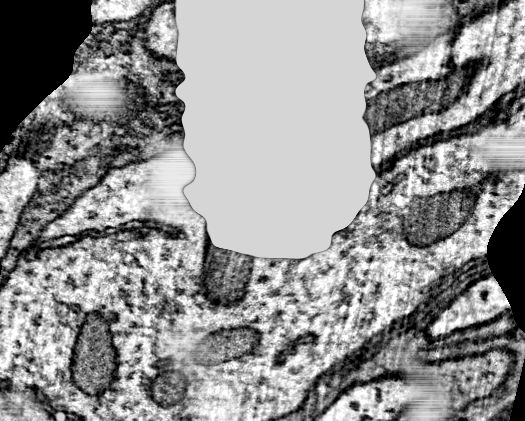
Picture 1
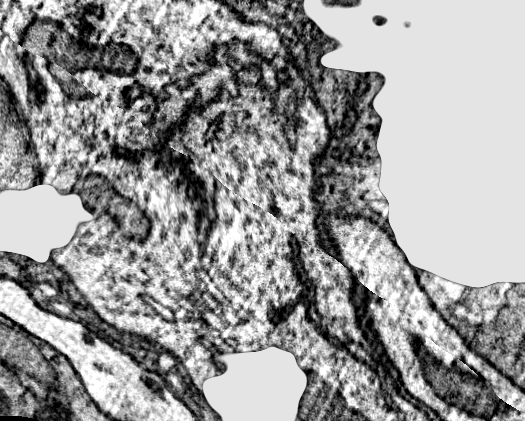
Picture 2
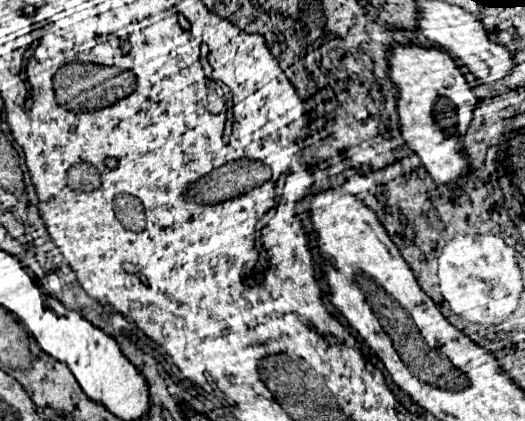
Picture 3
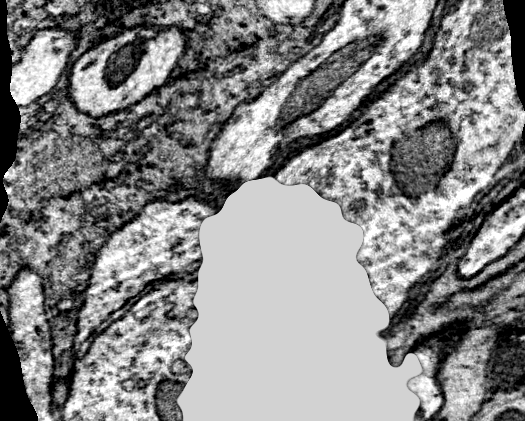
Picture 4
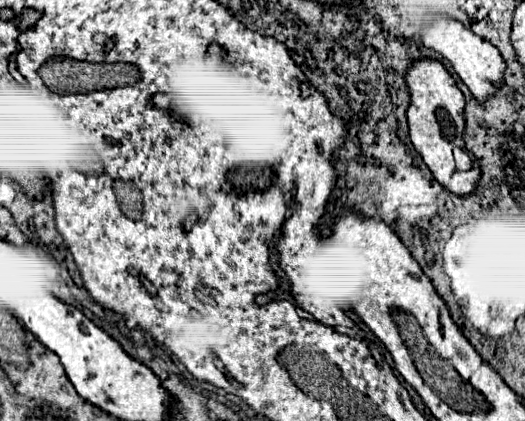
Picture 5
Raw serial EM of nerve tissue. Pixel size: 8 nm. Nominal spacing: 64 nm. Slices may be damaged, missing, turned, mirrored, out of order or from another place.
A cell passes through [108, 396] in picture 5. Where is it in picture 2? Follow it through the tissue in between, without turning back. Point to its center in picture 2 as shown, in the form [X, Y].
[110, 375]

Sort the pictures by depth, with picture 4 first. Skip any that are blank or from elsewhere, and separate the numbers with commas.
4, 1, 3, 5, 2

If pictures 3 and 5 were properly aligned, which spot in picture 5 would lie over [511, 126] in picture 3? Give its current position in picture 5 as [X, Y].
[501, 125]

